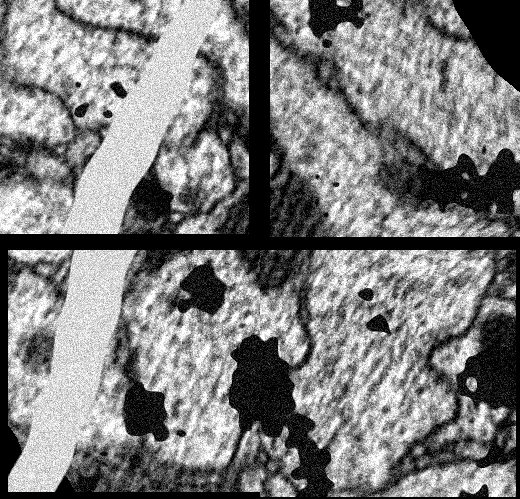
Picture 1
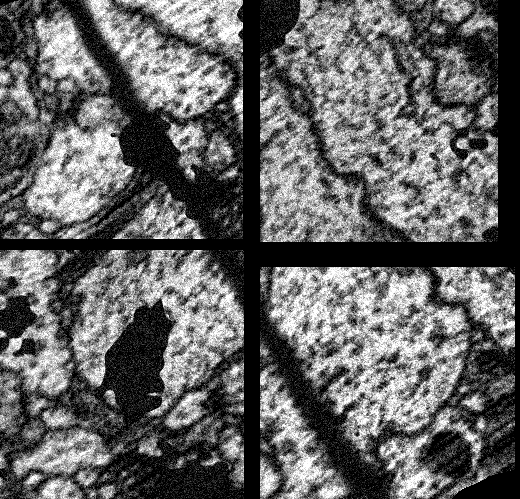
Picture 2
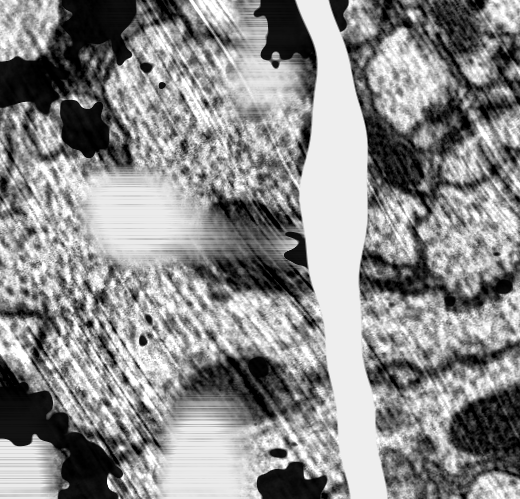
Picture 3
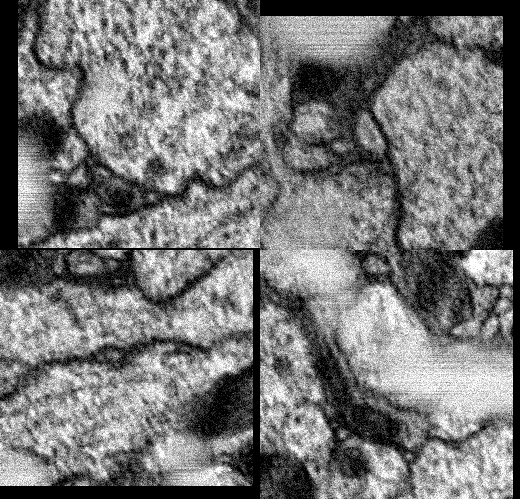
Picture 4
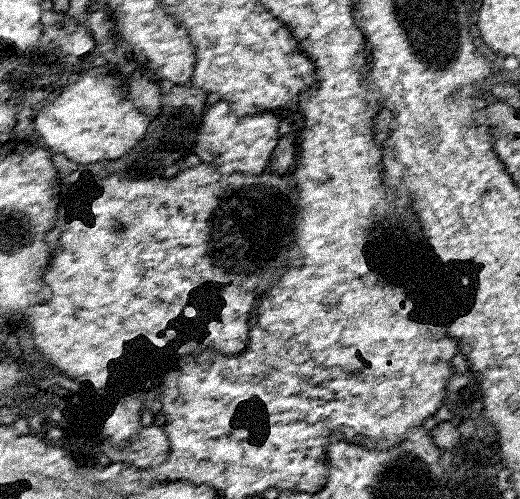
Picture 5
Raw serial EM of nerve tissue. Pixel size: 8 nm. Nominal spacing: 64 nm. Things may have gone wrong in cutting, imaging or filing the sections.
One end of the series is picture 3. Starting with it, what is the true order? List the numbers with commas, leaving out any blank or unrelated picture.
3, 5, 1, 4, 2

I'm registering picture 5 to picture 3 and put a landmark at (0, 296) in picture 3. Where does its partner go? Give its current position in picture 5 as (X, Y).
(308, 482)

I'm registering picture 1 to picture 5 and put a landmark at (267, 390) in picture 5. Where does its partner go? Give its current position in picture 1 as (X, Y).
(344, 368)

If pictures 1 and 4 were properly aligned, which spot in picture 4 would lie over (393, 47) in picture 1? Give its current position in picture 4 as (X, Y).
(90, 428)

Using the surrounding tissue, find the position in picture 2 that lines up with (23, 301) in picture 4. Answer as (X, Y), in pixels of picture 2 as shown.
(266, 196)

